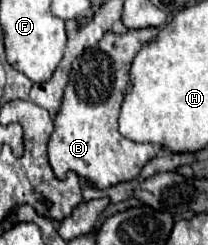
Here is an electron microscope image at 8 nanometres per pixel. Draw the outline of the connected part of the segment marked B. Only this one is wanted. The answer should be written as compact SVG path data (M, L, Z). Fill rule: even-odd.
M157 27L129 29L125 35L105 33L103 39L79 57L79 71L73 71L63 95L61 111L55 115L55 129L49 139L49 163L57 177L75 171L97 189L131 181L141 167L159 153L159 145L133 143L117 129L121 101L129 85L129 67L137 51L157 35Z

